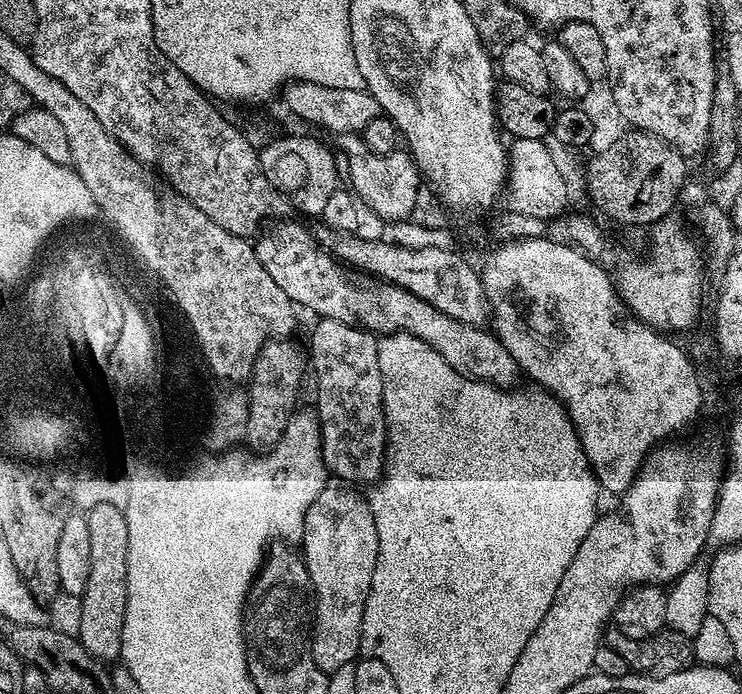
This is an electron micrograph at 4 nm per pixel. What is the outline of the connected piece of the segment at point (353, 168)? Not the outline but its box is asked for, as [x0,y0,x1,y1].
[338,135,422,222]

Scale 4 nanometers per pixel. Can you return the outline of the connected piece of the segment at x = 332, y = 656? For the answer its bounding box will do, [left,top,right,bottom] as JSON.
[300,484,378,673]

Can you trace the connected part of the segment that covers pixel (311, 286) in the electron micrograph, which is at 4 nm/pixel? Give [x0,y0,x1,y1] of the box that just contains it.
[254,222,521,390]

